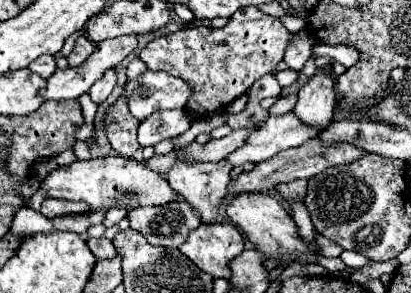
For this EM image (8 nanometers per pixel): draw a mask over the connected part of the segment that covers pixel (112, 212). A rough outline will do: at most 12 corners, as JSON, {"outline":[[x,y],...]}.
{"outline":[[107,209],[103,225],[113,227],[127,215],[125,209]]}

